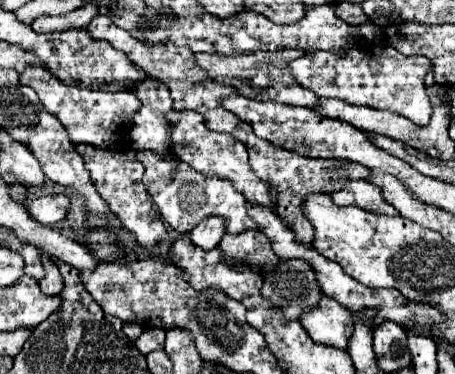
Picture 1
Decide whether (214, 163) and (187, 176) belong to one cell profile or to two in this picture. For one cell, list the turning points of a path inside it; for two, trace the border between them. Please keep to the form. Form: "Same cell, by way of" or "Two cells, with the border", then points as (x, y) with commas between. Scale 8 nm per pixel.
Two cells, with the border (177, 162), (187, 163), (189, 167), (193, 167), (195, 171), (198, 171), (205, 177), (228, 179), (233, 184), (233, 187), (245, 197), (248, 205)

